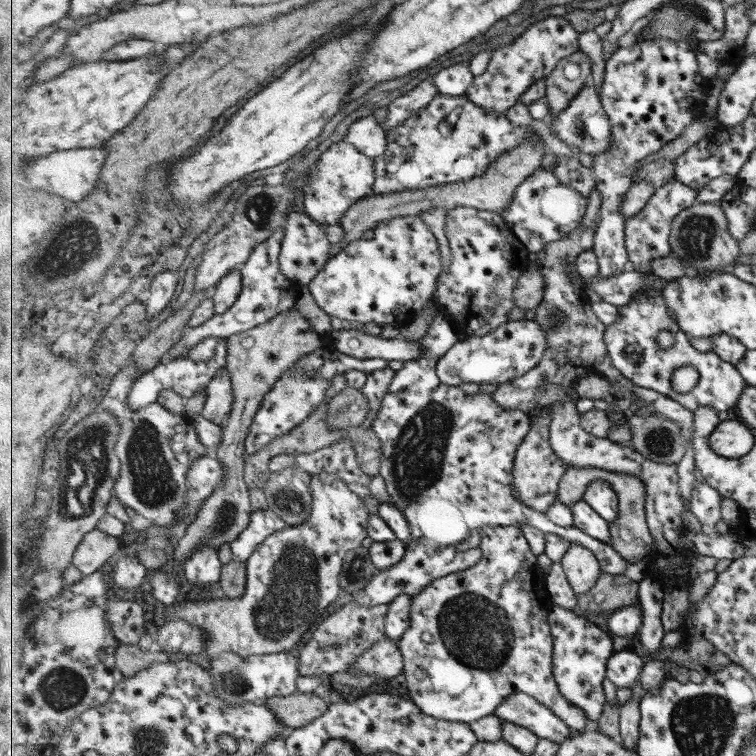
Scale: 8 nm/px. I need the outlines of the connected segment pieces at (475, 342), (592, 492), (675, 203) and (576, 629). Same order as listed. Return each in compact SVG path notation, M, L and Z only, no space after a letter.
M535 320L511 321L497 327L487 336L463 338L457 342L438 363L437 374L446 385L461 386L465 383L503 384L523 376L535 368L549 348L547 334Z
M605 480L592 482L583 496L607 522L616 522L620 515L620 498L611 484Z
M676 178L657 189L645 208L626 222L626 247L630 254L630 267L645 276L657 276L650 262L656 258L672 256L672 226L677 216L687 208L696 204L698 191L689 185L679 182Z
M556 605L550 614L552 635L555 640L553 674L561 694L575 706L582 708L590 720L591 728L598 728L598 720L606 707L603 690L608 664L620 646L610 632L603 632L589 619L575 615L575 611Z

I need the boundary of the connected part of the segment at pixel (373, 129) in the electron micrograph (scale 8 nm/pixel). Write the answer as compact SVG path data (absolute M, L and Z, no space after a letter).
M370 114L352 123L344 140L354 144L363 154L375 159L387 150L387 137L382 123Z

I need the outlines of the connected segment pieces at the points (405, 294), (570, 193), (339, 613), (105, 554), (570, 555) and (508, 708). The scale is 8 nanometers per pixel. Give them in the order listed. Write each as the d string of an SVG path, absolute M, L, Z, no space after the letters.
M421 215L400 216L381 221L376 226L372 239L350 242L339 254L330 258L330 262L307 287L311 289L319 307L332 318L381 326L392 325L401 329L411 325L423 311L425 304L433 301L443 270L440 241L436 233L425 224Z
M542 166L516 189L511 206L506 206L501 215L529 251L542 254L549 243L565 238L581 226L588 214L588 198L573 187L561 184L553 170Z
M353 598L349 603L325 617L321 624L312 632L312 637L299 652L300 674L315 676L333 674L333 672L349 671L352 664L367 649L385 640L387 608L370 609L364 604L357 604Z
M97 528L88 532L74 552L72 564L84 576L100 570L118 554L126 538L116 537Z
M572 543L568 551L562 567L576 594L585 594L596 586L603 573L599 560L592 550L580 544Z
M523 692L509 695L494 714L502 720L536 732L540 738L547 738L560 744L578 732L547 706Z

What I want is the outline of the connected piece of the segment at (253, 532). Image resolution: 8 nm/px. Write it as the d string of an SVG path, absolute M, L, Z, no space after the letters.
M271 509L254 510L247 530L244 530L237 540L230 543L234 559L247 562L268 536L287 527L285 520Z

